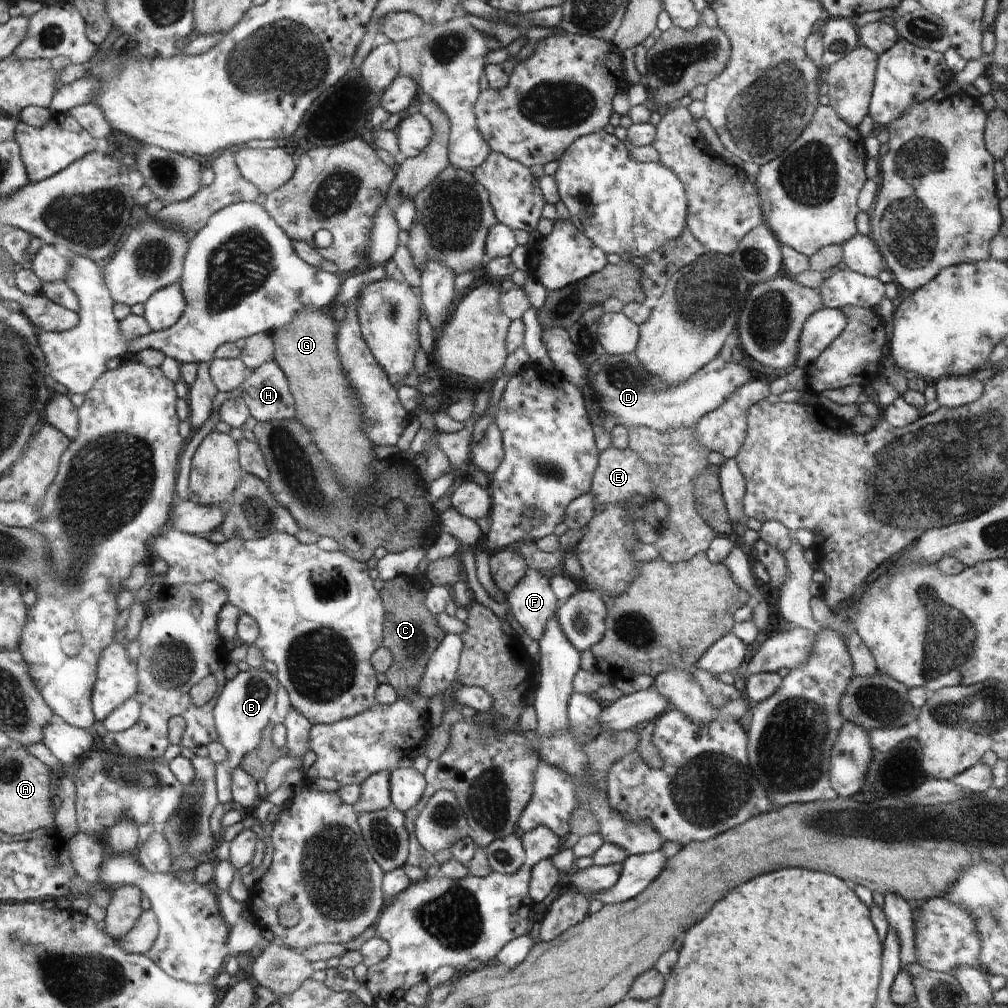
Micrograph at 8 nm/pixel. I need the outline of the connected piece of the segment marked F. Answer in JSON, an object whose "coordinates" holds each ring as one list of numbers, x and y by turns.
{"coordinates":[[529,569,529,574,506,597,516,622,532,640,540,640,560,606,552,581,538,570]]}

